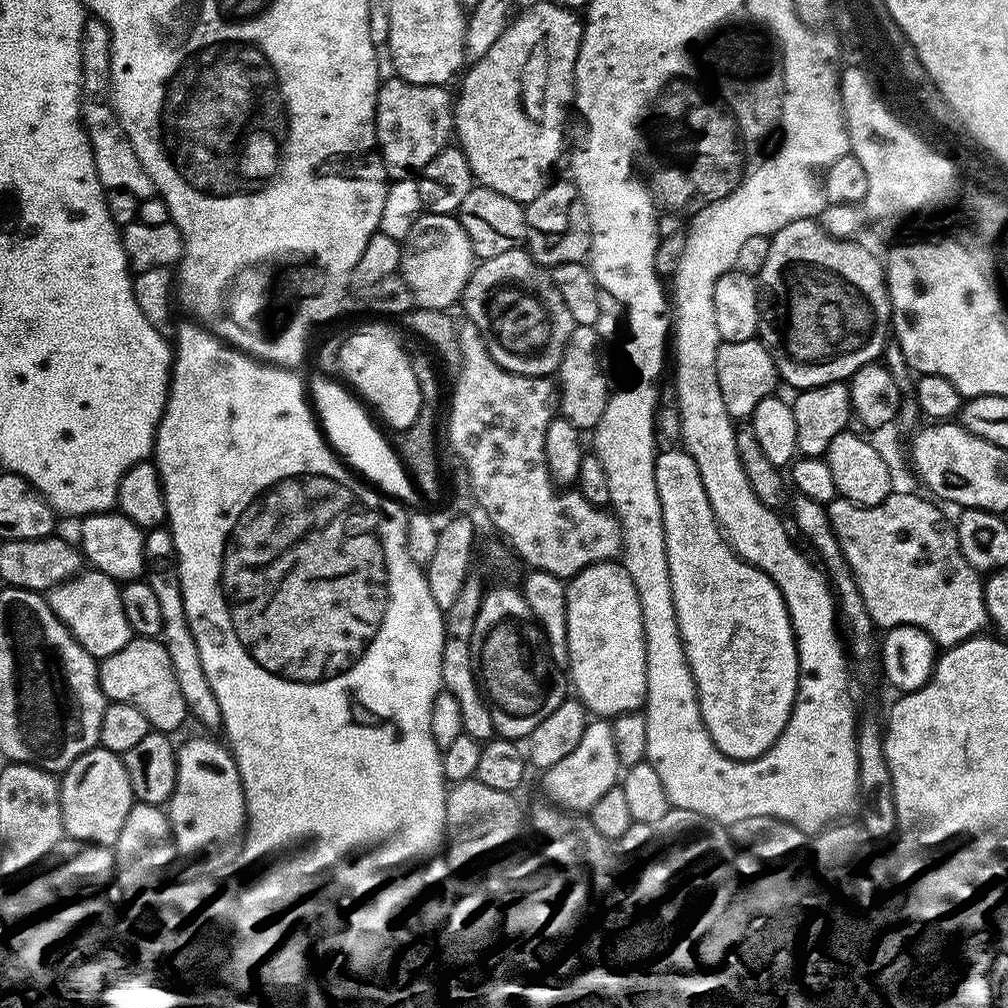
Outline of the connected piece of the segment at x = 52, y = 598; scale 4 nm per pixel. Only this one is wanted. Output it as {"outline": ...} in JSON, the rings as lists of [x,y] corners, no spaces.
{"outline":[[[81,570],[66,582],[48,589],[46,599],[52,613],[68,627],[82,650],[103,658],[118,654],[134,638],[130,622],[126,622],[126,612],[122,610],[120,589],[121,585],[104,572]]]}

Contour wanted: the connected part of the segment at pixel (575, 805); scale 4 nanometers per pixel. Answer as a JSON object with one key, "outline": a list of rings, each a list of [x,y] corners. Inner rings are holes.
{"outline":[[[596,718],[585,727],[582,738],[562,762],[554,762],[554,766],[543,769],[544,792],[549,801],[567,808],[569,812],[587,813],[590,806],[606,790],[617,787],[622,776],[622,765],[618,752],[614,750],[614,734],[612,725],[607,719]]]}

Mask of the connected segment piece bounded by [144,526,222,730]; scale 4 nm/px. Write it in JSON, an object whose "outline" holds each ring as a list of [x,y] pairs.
{"outline":[[[167,527],[149,528],[144,532],[144,567],[147,569],[146,579],[150,590],[154,590],[159,604],[162,605],[162,643],[170,654],[170,666],[174,666],[174,678],[178,678],[178,687],[182,689],[182,698],[186,698],[191,719],[196,719],[204,727],[201,729],[219,729],[222,725],[222,710],[218,710],[218,698],[214,698],[214,690],[210,690],[210,682],[202,670],[198,646],[194,642],[184,613],[180,582],[177,573],[173,571],[176,568],[176,547],[172,541],[172,533]]]}

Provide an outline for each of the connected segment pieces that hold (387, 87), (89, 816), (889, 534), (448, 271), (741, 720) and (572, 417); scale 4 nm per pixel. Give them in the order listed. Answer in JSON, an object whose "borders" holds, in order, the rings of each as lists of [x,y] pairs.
{"borders":[[[[399,78],[381,83],[376,95],[376,142],[384,166],[393,177],[403,172],[419,173],[443,148],[449,147],[448,139],[454,136],[454,96],[448,91],[439,84],[415,84]]],[[[97,746],[90,749],[86,754],[79,756],[62,773],[62,779],[60,780],[62,822],[64,823],[65,833],[73,840],[83,840],[86,844],[115,845],[118,833],[122,831],[122,826],[126,823],[126,814],[130,814],[133,803],[130,774],[126,774],[123,759],[115,752]]],[[[893,490],[888,493],[888,497],[880,504],[874,506],[862,506],[861,504],[852,504],[843,498],[837,498],[829,502],[826,506],[828,517],[832,523],[834,534],[840,543],[842,554],[846,554],[846,562],[850,562],[850,570],[852,576],[858,582],[858,590],[862,594],[862,602],[866,602],[866,610],[870,614],[873,625],[877,629],[889,630],[897,624],[902,626],[914,626],[928,632],[929,637],[934,644],[941,649],[952,648],[956,644],[966,642],[972,636],[979,636],[985,631],[984,627],[989,627],[988,607],[986,606],[986,598],[984,597],[984,580],[981,573],[976,571],[974,566],[970,566],[970,562],[966,562],[966,558],[962,554],[962,550],[958,546],[958,534],[954,527],[953,521],[947,520],[934,505],[931,499],[923,500],[920,496],[915,496],[912,492],[899,492]]],[[[429,212],[423,215],[417,217],[404,241],[401,273],[414,288],[419,307],[448,310],[463,297],[469,278],[475,272],[476,255],[459,217]]],[[[683,447],[657,451],[654,486],[658,490],[666,558],[670,570],[670,590],[678,618],[678,630],[686,662],[696,683],[702,722],[722,754],[732,760],[758,758],[782,734],[796,701],[800,663],[796,636],[786,610],[786,602],[774,582],[761,568],[755,568],[728,543],[702,486],[698,462]]],[[[581,324],[575,325],[570,334],[570,342],[566,342],[566,350],[558,373],[559,415],[581,430],[595,429],[596,423],[606,410],[610,395],[606,386],[606,372],[605,369],[600,369],[600,356],[596,353],[596,347],[598,347],[596,329]]]]}

